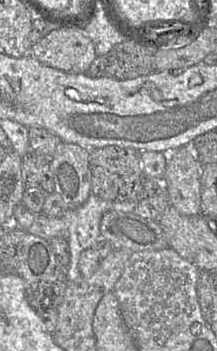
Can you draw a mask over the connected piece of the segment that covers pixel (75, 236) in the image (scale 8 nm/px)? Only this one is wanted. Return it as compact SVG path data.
M92 193L78 208L66 209L61 214L68 228L67 242L70 249L70 262L67 266L67 278L70 281L81 280L78 268L80 254L93 248L100 234L100 221L107 211L134 213L135 202L106 201Z

